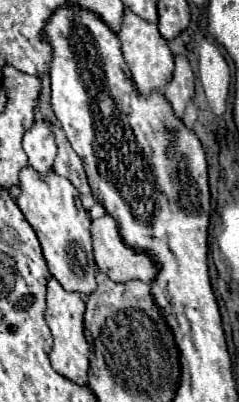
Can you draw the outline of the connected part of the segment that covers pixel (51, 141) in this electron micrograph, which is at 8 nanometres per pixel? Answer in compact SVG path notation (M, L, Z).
M37 121L23 137L23 149L29 157L29 165L39 171L47 173L53 167L57 145L55 137L49 131L49 121Z

